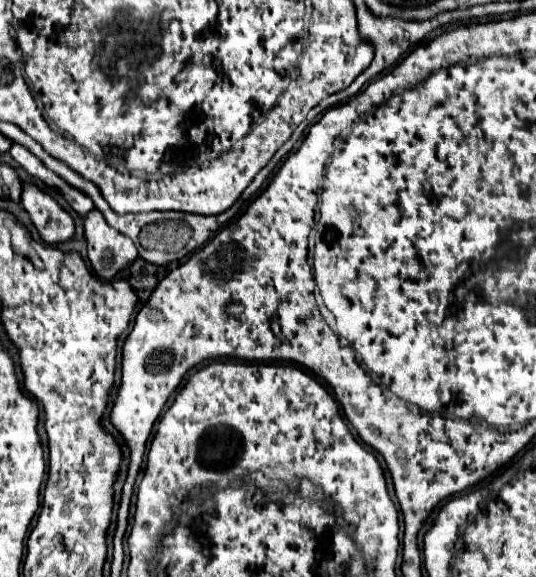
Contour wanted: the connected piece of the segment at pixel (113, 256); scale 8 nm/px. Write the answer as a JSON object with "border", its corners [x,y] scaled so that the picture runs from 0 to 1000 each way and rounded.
{"border":[[[181,360],[159,378],[159,412],[166,451],[192,485],[207,485],[256,447],[248,416],[233,412],[222,399],[211,399]]]}

